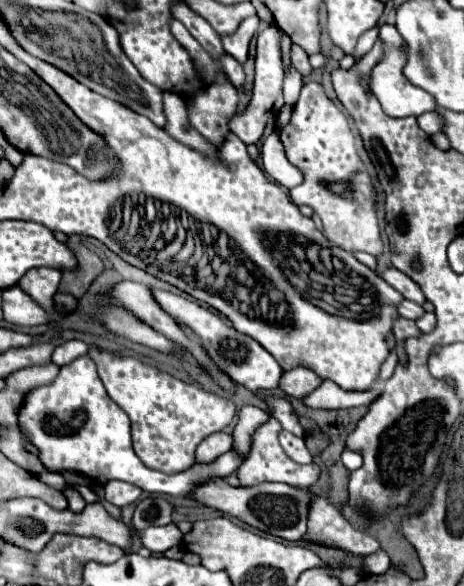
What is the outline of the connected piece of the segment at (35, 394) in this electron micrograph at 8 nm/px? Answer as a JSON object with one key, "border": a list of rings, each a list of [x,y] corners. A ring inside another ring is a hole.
{"border":[[[88,355],[60,367],[60,375],[52,383],[32,389],[22,403],[18,421],[20,427],[28,431],[30,441],[40,449],[38,457],[48,469],[74,469],[98,485],[122,479],[148,493],[192,497],[196,487],[216,477],[224,477],[226,473],[234,473],[240,465],[240,459],[228,451],[210,463],[194,463],[190,469],[176,475],[148,469],[132,449],[128,415],[108,397],[96,373],[96,365]]]}

